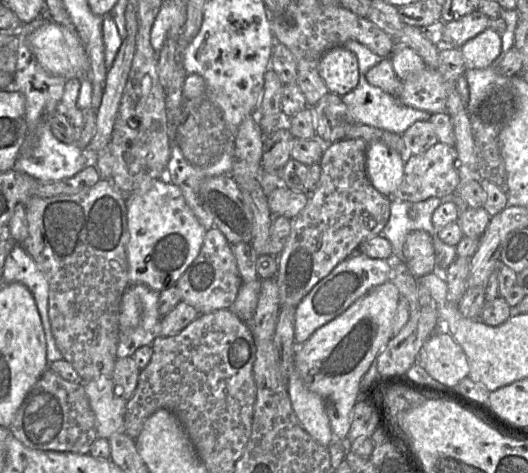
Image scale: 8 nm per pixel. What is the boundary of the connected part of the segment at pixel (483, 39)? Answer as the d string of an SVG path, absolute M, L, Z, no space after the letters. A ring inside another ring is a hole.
M487 28L459 49L463 54L467 70L486 68L500 56L502 38L500 34Z

